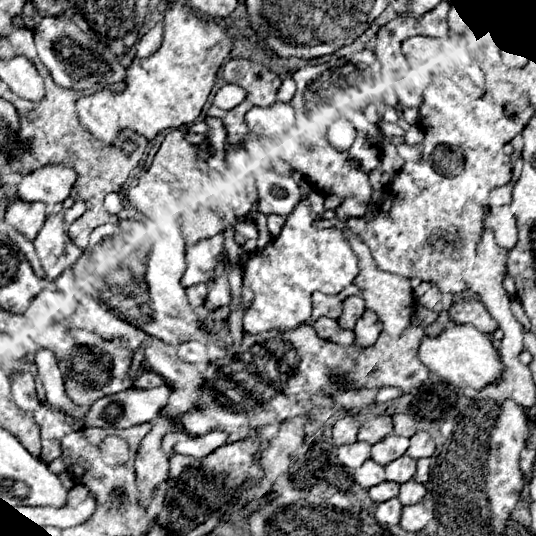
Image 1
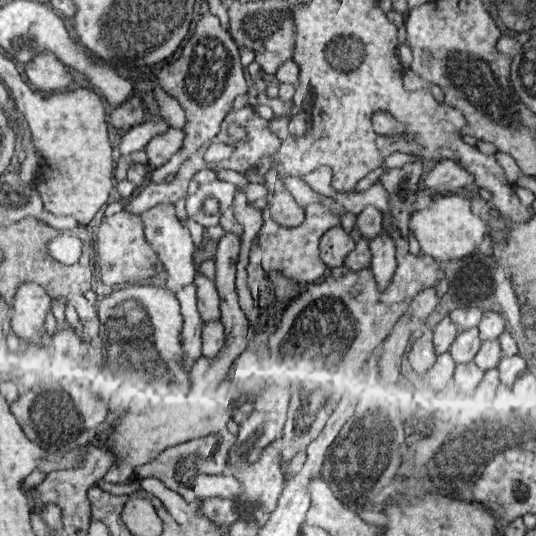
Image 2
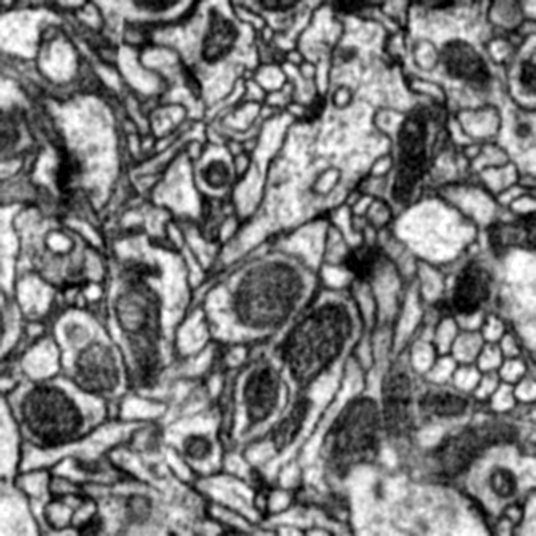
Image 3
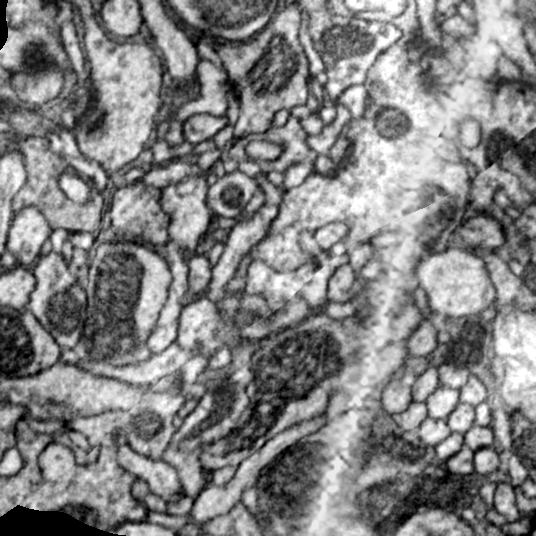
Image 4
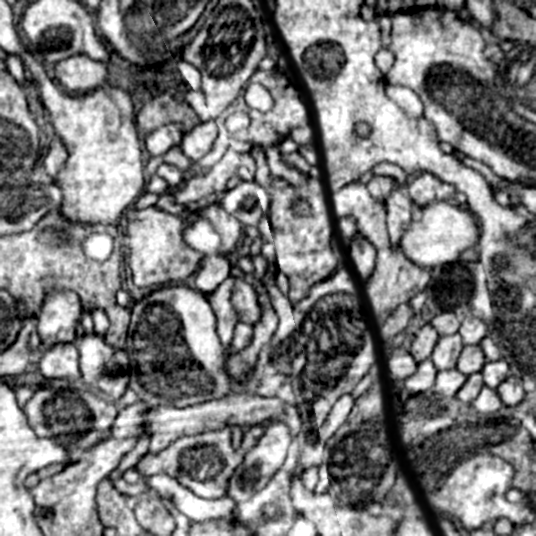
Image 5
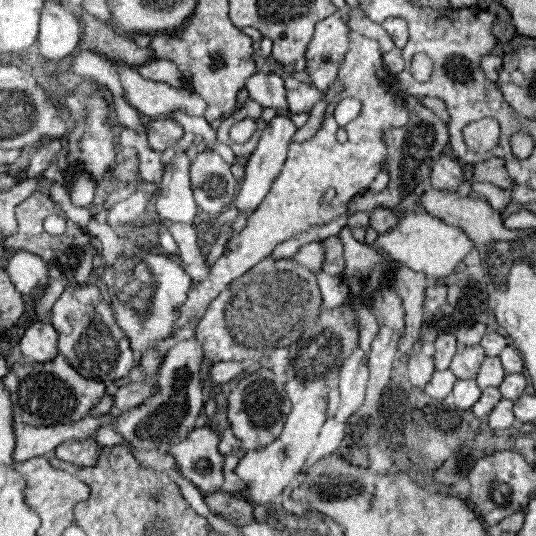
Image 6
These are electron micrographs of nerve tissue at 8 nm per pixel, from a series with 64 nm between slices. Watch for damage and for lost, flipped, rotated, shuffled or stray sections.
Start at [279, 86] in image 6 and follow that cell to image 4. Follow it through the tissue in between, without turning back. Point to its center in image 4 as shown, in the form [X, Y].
[312, 125]

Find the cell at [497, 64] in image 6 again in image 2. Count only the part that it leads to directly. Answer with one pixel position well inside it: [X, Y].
[511, 47]

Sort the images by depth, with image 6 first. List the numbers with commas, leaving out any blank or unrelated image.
6, 3, 4, 2, 5, 1

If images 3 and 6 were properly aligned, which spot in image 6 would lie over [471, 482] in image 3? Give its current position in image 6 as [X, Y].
[471, 497]

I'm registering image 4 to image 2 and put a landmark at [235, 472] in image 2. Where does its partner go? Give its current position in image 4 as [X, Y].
[165, 459]

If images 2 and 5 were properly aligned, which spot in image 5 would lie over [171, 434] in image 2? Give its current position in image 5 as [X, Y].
[184, 430]

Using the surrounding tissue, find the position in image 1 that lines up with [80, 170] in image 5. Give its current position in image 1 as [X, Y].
[157, 73]

